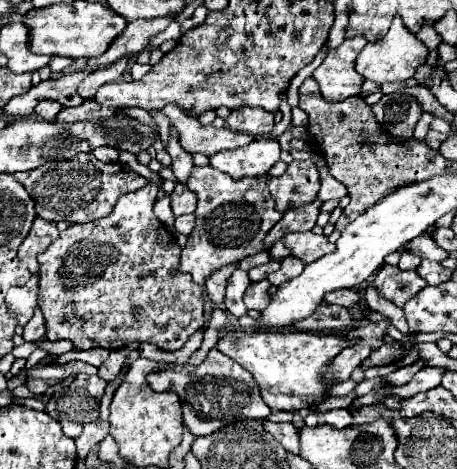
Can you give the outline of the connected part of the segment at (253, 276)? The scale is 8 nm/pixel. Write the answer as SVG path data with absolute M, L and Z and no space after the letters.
M270 261L266 265L260 265L260 267L250 269L248 275L250 275L250 281L262 281L262 279L266 279L270 273L274 273L278 269L280 269L280 261Z

